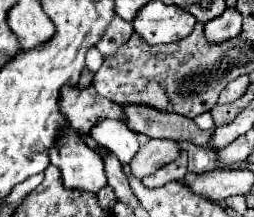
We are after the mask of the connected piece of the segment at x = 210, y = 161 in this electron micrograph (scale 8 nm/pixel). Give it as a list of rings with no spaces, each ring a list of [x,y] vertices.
[[[179,142],[178,145],[188,151],[190,155],[190,161],[188,161],[188,169],[194,171],[194,173],[204,173],[204,171],[210,171],[210,169],[216,169],[216,153],[212,149],[206,149],[206,147],[198,147],[194,143]]]

